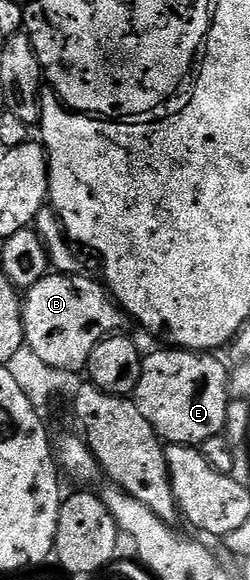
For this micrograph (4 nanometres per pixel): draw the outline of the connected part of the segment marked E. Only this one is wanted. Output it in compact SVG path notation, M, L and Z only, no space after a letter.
M164 350L152 352L143 357L144 365L138 378L134 399L142 418L156 429L156 435L168 444L187 444L204 446L207 440L224 432L224 423L230 403L230 368L219 360L219 355L202 352L185 352L183 350Z

